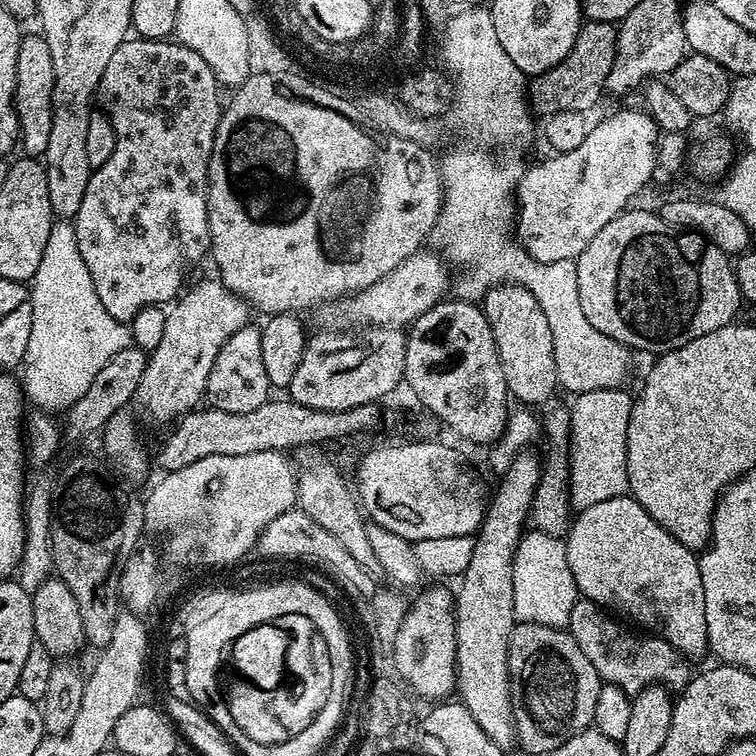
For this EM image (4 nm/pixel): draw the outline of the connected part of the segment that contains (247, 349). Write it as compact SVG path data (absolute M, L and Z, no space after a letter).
M255 323L245 324L242 330L235 332L227 342L218 350L218 358L214 358L214 366L210 366L210 378L206 400L211 407L226 410L230 414L250 414L250 410L258 410L270 399L270 385L266 378L266 366L262 363L262 334Z

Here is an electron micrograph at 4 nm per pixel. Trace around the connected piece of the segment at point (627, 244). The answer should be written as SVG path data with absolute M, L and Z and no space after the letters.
M629 207L614 217L577 258L578 302L582 302L582 314L594 330L602 330L606 338L614 338L629 350L659 354L669 352L710 330L733 323L740 312L742 297L736 281L733 261L714 242L705 240L697 232L671 228L655 211Z

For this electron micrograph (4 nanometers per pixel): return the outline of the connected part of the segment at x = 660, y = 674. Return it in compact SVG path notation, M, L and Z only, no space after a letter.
M577 598L574 602L574 610L570 610L570 622L566 629L574 642L578 642L582 654L590 658L590 666L598 670L601 681L618 686L628 696L637 696L643 688L649 688L652 684L669 690L685 688L690 679L686 657L661 636L631 630L636 631L615 615L583 598Z

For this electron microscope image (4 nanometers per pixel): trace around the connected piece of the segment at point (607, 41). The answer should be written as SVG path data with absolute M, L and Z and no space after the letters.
M592 21L581 23L580 33L574 38L574 46L558 66L546 70L542 75L535 77L530 84L530 104L537 113L555 114L566 110L578 110L591 113L591 108L600 100L600 95L605 95L610 78L610 66L614 66L614 54L616 53L616 29L615 23L606 21Z

